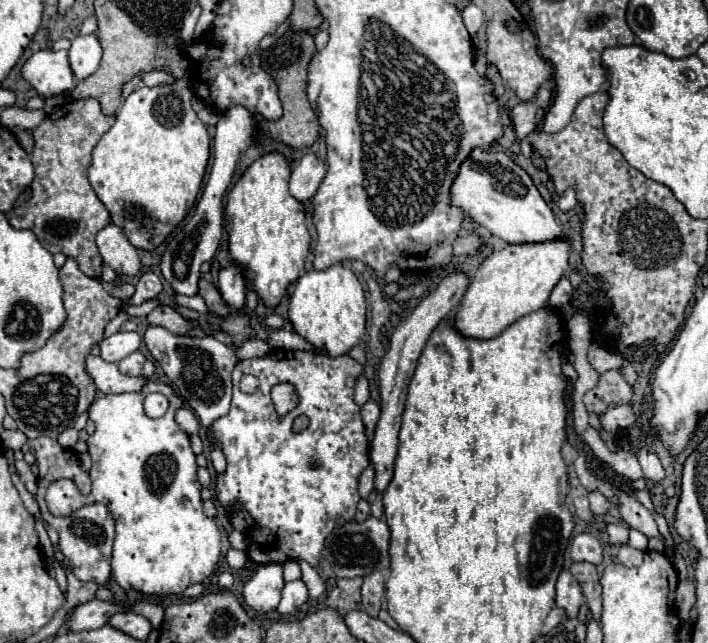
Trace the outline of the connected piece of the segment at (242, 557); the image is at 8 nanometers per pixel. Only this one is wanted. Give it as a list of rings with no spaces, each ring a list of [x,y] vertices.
[[[230,547],[228,553],[226,553],[226,561],[228,561],[228,565],[230,565],[232,569],[242,569],[242,567],[244,567],[244,561],[246,561],[246,553]]]

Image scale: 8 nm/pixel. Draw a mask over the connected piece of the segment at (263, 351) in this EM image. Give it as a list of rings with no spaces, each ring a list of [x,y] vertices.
[[[250,339],[240,349],[236,349],[236,355],[238,355],[238,359],[252,359],[252,357],[266,357],[272,351],[276,351],[276,349],[268,341]]]

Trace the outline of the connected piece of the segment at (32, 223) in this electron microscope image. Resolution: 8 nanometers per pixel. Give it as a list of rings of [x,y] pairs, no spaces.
[[[94,97],[66,103],[58,111],[46,115],[46,119],[32,131],[34,141],[36,141],[34,151],[30,155],[34,171],[36,171],[36,177],[30,185],[32,197],[28,201],[24,201],[22,205],[16,205],[10,213],[10,219],[8,219],[14,229],[32,229],[34,235],[38,237],[38,241],[50,253],[60,251],[66,257],[74,259],[78,263],[80,271],[88,277],[100,277],[102,275],[102,259],[100,259],[100,253],[98,253],[98,247],[96,247],[96,235],[98,235],[100,229],[104,229],[110,223],[110,219],[108,219],[108,211],[106,211],[104,203],[92,191],[92,187],[86,179],[86,171],[90,167],[94,145],[114,125],[114,121],[116,121],[116,117],[104,115],[98,99],[94,99]]]

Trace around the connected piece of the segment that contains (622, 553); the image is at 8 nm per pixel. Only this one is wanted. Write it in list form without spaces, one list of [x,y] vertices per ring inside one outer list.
[[[622,545],[618,549],[618,561],[622,565],[626,565],[626,567],[638,567],[642,563],[642,557],[644,557],[644,553],[634,549],[634,547],[630,547],[630,545]]]

